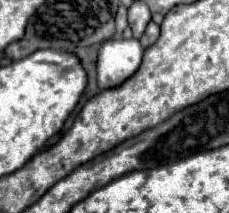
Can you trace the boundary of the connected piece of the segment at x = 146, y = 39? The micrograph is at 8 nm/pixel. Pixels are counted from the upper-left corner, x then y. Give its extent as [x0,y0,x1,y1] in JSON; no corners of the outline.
[140,22,160,48]

